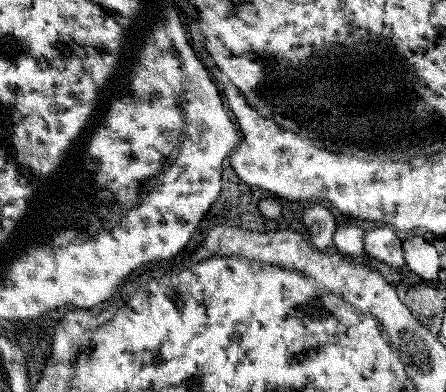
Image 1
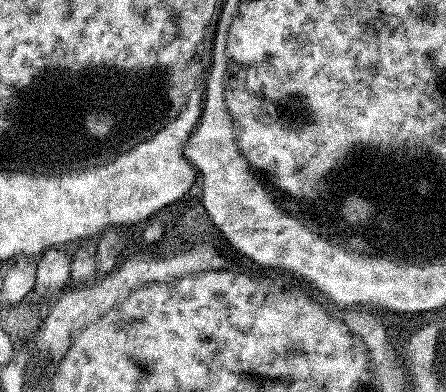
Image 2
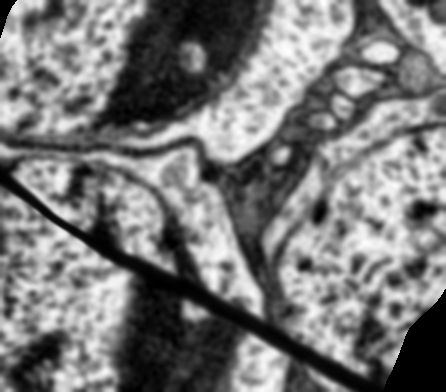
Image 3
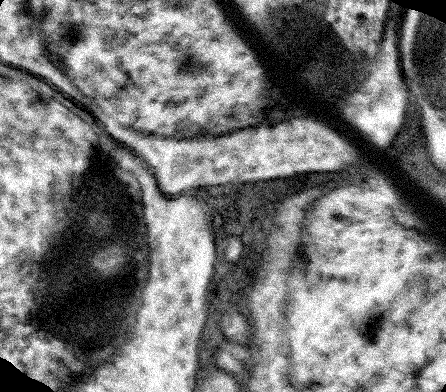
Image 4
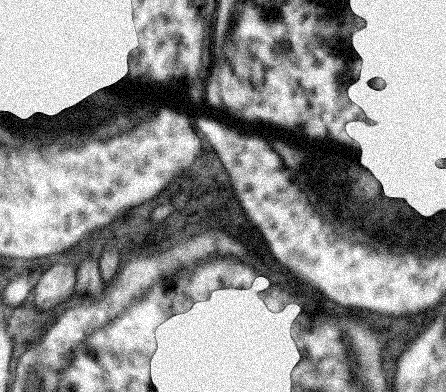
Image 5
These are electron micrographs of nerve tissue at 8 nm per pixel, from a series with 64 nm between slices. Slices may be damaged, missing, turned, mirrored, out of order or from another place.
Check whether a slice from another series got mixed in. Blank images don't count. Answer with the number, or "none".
none

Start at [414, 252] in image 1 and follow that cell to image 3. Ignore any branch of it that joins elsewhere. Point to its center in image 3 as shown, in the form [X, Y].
[381, 53]

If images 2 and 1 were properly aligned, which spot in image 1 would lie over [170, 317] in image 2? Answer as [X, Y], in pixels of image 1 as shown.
[263, 307]

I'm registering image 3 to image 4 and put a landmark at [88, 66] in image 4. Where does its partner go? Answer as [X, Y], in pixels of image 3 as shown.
[33, 178]

